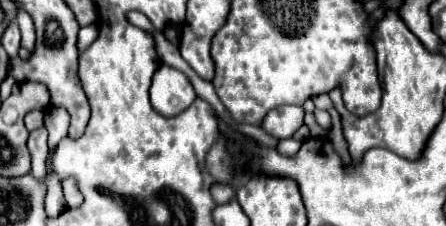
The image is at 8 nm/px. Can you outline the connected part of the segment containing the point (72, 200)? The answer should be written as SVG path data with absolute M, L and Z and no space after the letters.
M66 179L66 181L62 183L62 187L64 187L64 199L66 199L66 205L68 205L70 209L80 207L84 199L82 199L82 193L76 189L74 181L72 181L72 179Z

